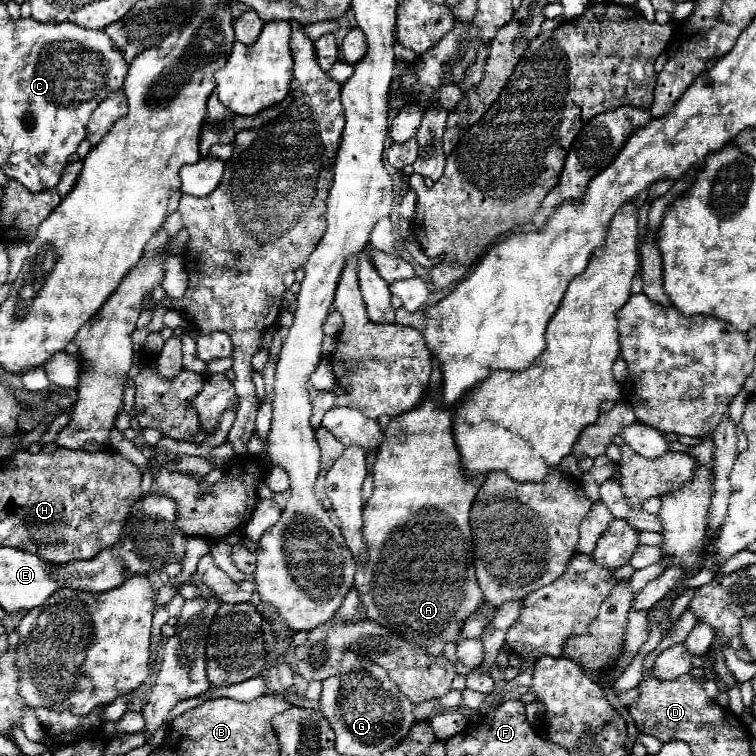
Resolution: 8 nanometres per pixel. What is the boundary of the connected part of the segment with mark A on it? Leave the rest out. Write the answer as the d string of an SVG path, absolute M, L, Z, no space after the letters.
M427 392L415 410L391 420L373 466L373 496L363 510L367 560L361 562L357 556L353 558L357 566L355 588L359 590L367 618L434 657L443 652L445 644L457 640L463 622L483 604L483 592L473 566L469 510L485 476L467 480L467 476L461 474L459 452L451 436L451 412L455 412L455 408L441 408L441 404L437 408L431 392Z

